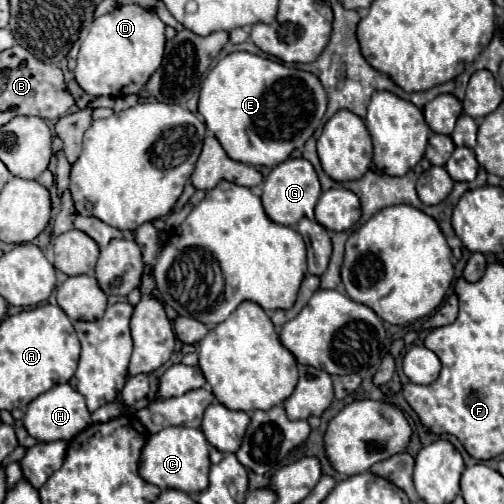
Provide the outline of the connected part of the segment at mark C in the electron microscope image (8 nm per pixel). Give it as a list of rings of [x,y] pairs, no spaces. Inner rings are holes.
[[[172,426],[168,430],[148,436],[148,440],[142,448],[138,466],[140,466],[140,476],[146,482],[156,484],[160,490],[176,488],[186,494],[202,492],[208,486],[208,470],[210,470],[208,440],[204,438],[202,430],[198,430],[198,428]]]

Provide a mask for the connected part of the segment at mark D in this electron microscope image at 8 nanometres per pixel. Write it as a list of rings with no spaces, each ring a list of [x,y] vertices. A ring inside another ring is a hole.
[[[136,4],[118,6],[112,12],[98,16],[84,42],[80,46],[82,52],[78,52],[74,70],[74,74],[80,74],[78,84],[90,96],[108,96],[108,98],[128,96],[132,91],[143,88],[151,75],[158,70],[166,46],[164,24],[158,18],[158,14],[154,10],[146,10]]]

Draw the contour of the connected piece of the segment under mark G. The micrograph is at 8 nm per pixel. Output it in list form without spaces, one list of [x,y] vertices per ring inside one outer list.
[[[288,158],[270,170],[262,184],[262,204],[268,218],[282,226],[296,226],[300,218],[312,218],[314,206],[320,198],[320,182],[312,164],[304,158]]]

